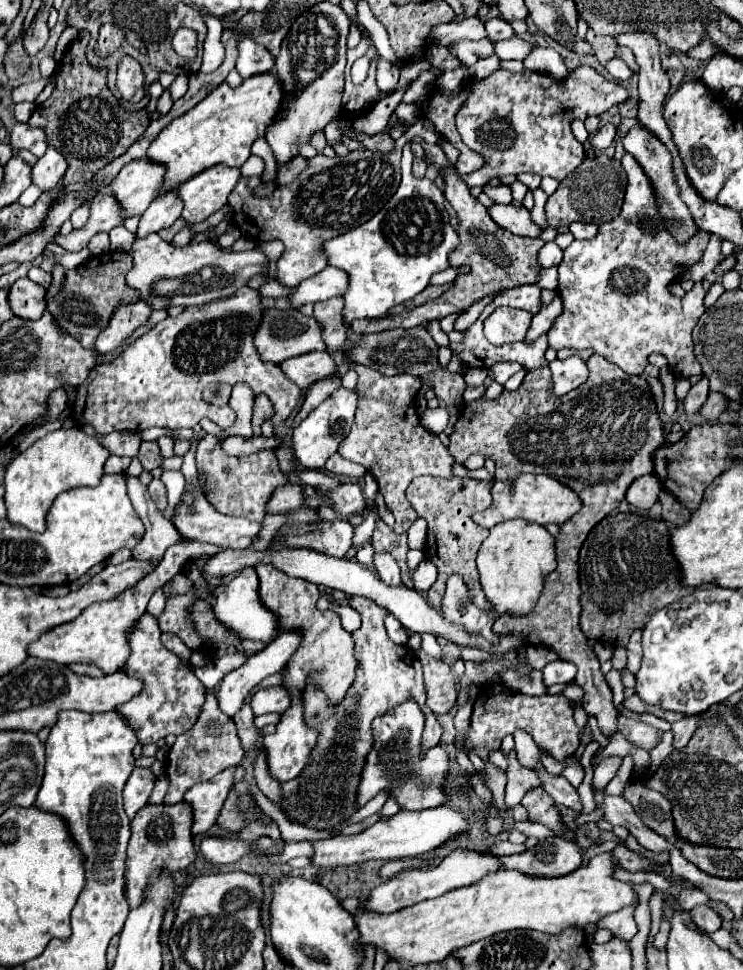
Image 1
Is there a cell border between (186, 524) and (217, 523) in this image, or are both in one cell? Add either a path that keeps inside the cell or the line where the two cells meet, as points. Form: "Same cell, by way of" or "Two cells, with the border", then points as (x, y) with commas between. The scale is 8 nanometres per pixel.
Same cell, by way of (200, 520)

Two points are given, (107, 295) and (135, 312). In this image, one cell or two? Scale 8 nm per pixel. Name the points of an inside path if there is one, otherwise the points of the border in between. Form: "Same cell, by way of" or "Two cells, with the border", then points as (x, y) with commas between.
Two cells, with the border (95, 349), (95, 338), (98, 338), (98, 335), (106, 330), (114, 311), (118, 307), (133, 302), (137, 303), (139, 300)

